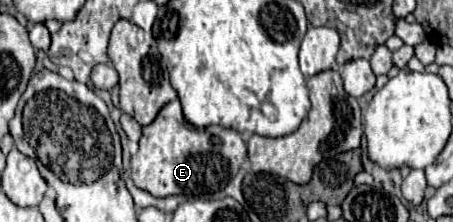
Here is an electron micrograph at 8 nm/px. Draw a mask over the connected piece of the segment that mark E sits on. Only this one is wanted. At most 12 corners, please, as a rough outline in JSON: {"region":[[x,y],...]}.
{"region":[[179,99],[143,127],[131,179],[203,197],[237,175],[237,131],[193,127]]}

